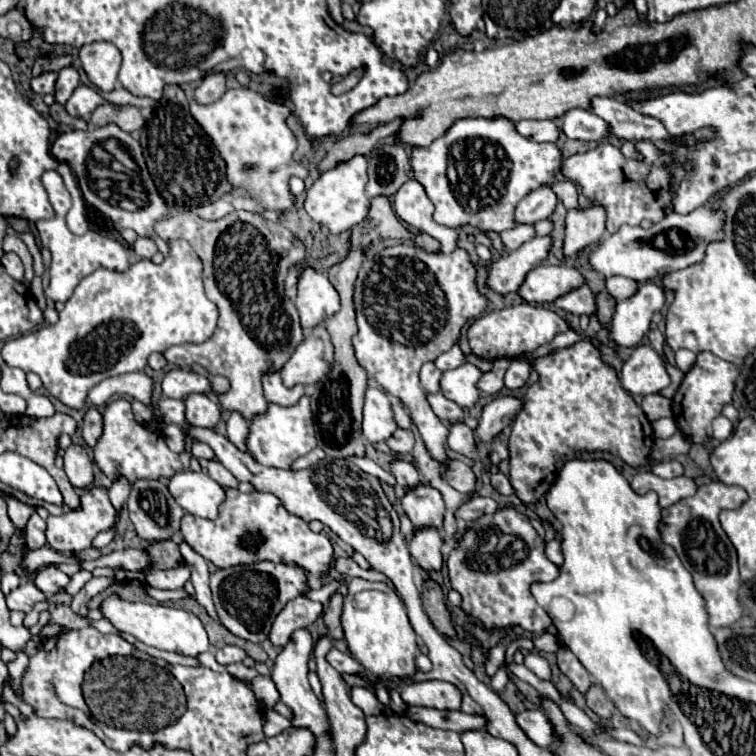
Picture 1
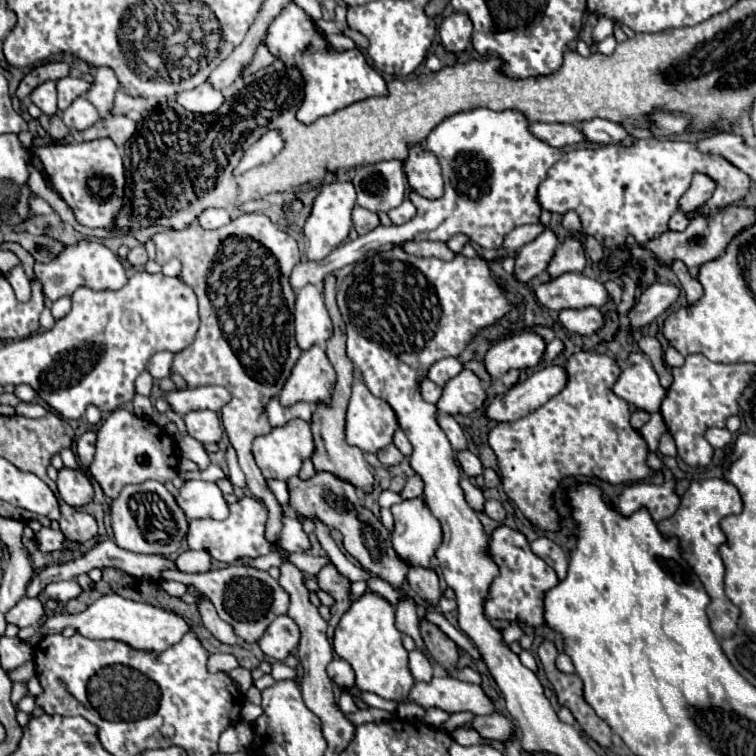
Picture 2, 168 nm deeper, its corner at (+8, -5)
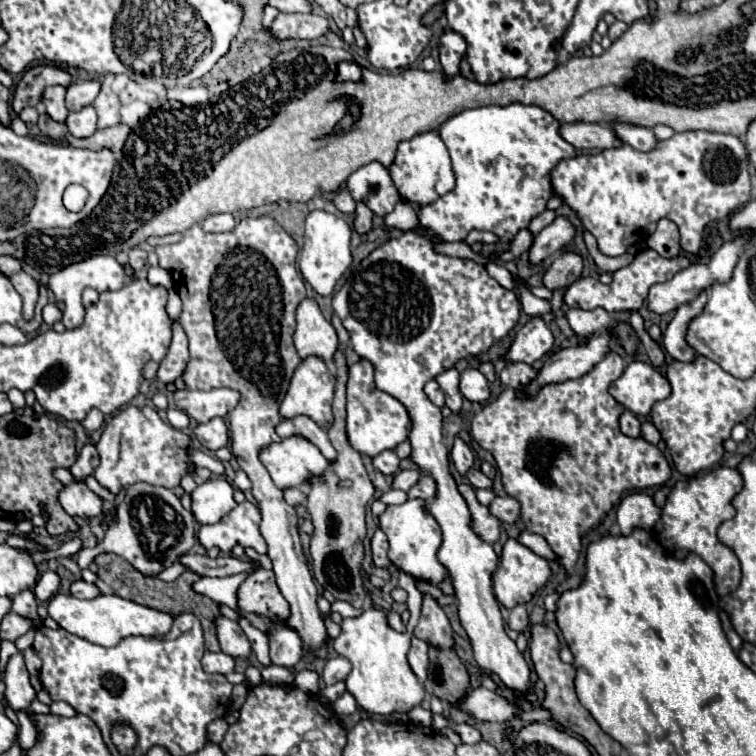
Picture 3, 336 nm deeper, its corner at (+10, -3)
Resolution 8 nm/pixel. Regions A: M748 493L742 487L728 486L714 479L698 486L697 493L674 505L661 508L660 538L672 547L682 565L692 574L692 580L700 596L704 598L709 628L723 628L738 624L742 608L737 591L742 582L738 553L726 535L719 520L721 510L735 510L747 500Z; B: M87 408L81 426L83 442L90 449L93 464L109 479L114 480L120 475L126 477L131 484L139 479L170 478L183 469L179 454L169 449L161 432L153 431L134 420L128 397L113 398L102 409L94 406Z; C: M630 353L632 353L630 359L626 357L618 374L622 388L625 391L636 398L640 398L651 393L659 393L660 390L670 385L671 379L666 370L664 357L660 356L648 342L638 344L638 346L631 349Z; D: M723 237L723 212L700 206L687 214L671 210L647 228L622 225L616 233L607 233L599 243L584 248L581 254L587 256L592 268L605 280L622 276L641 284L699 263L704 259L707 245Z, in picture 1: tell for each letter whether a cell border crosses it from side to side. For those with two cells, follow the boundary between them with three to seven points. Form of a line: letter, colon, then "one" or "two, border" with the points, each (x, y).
A: one
B: two, border (102, 409), (102, 430), (90, 449)
C: one
D: one

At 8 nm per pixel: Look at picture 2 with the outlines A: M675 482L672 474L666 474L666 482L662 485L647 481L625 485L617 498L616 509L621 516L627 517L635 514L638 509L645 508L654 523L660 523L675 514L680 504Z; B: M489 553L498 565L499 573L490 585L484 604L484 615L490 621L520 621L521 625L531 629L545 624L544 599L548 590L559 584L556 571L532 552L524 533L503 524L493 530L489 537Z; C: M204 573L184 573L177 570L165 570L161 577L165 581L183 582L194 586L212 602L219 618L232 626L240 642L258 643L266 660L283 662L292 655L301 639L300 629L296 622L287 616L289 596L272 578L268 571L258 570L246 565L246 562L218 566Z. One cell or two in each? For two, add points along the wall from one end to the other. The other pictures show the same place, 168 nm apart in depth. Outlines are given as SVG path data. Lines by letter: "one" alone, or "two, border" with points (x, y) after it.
A: one
B: one
C: two, border (286, 614), (278, 615), (265, 628), (257, 642)

